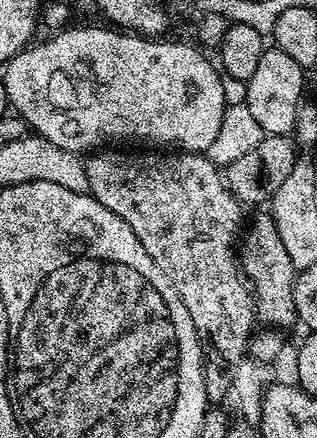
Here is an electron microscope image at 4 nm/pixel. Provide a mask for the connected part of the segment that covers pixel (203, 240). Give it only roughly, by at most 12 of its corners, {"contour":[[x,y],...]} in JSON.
{"contour":[[206,154],[86,156],[203,347],[208,404],[257,323],[244,204]]}

